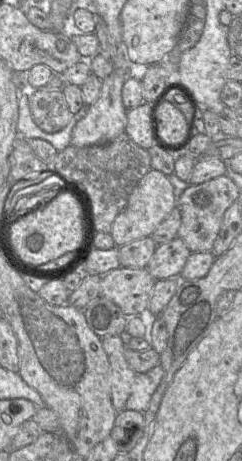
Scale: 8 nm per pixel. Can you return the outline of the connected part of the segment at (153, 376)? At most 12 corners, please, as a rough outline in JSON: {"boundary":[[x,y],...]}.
{"boundary":[[161,364],[136,372],[125,409],[144,413],[163,376]]}

